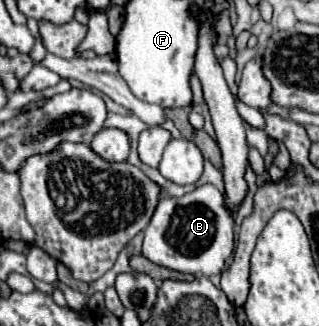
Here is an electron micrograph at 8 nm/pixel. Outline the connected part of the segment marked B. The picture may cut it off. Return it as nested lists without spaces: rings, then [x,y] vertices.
[[[205,184],[181,198],[161,198],[157,210],[145,228],[143,256],[153,264],[169,270],[213,276],[221,274],[225,262],[233,254],[233,218],[225,210],[223,194],[213,186]]]

